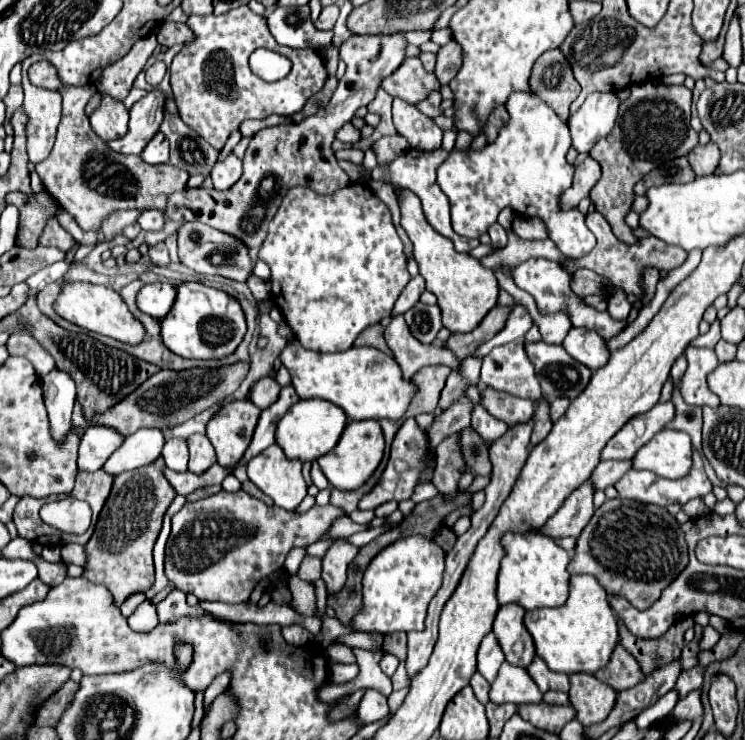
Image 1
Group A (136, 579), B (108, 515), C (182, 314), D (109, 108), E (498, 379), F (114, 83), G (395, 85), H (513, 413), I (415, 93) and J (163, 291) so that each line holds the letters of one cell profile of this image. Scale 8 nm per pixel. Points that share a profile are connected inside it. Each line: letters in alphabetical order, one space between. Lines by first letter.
A B
C
D
E
F
G I
H
J

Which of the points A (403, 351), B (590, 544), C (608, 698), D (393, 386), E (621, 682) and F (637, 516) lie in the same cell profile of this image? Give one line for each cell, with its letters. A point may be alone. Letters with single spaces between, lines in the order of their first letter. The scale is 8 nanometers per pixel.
A
B F
C
D
E

